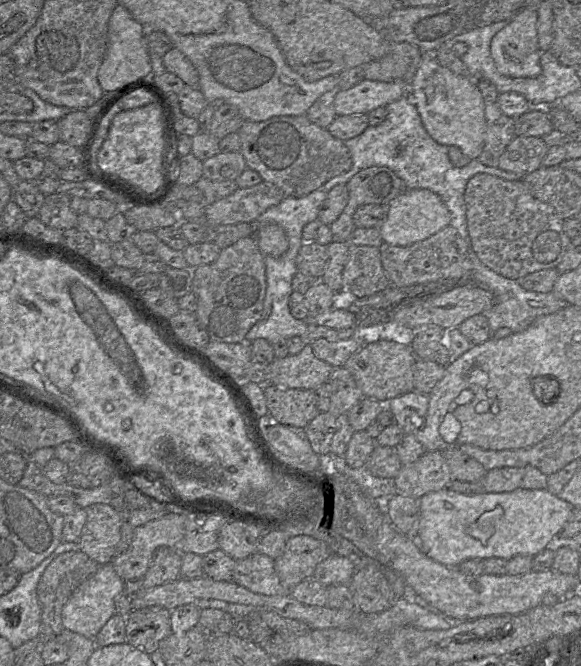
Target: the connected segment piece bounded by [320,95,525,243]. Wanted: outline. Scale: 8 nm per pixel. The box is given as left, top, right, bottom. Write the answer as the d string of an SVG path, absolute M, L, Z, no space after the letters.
M405 95L400 99L386 105L387 116L385 120L376 125L369 125L360 135L345 140L344 143L351 152L352 166L349 171L344 174L331 178L324 183L320 189L328 193L334 186L338 184L346 184L360 170L371 166L386 166L394 171L394 173L403 180L407 189L428 189L437 194L450 213L450 225L459 232L460 236L469 243L469 234L466 221L466 206L464 202L464 192L467 182L476 174L485 173L493 175L508 181L522 180L525 175L504 171L497 168L489 167L482 164L478 159L461 168L455 167L448 156L449 147L437 143L425 130L419 113L409 95Z

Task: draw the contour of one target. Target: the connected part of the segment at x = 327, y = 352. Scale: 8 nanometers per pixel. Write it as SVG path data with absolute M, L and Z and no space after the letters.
M358 337L339 341L329 341L319 338L311 342L315 356L327 362L333 368L343 367L346 361L362 346Z

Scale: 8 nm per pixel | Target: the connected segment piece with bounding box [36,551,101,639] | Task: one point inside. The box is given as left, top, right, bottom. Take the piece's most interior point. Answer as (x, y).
(61, 578)

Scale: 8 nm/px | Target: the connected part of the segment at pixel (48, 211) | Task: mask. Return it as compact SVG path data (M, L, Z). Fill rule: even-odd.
M60 192L45 196L38 212L38 219L45 225L59 230L76 227L77 214L70 207L71 197Z

